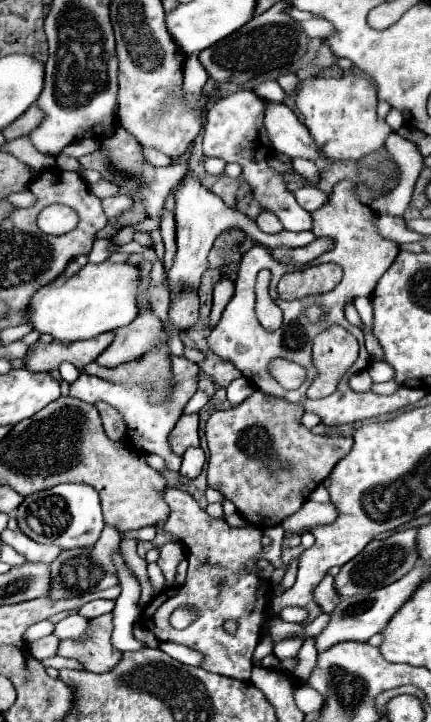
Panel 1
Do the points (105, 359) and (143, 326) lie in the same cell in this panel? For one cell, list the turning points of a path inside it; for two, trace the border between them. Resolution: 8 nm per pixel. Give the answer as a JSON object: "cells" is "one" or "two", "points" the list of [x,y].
{"cells":"one","points":[[137,338]]}

